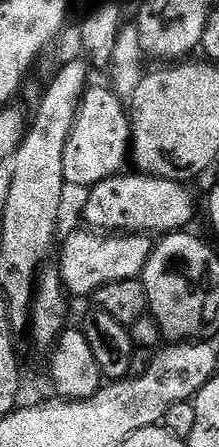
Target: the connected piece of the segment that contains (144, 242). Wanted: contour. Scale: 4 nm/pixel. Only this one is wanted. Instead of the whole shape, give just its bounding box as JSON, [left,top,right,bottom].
[58,230,154,297]

